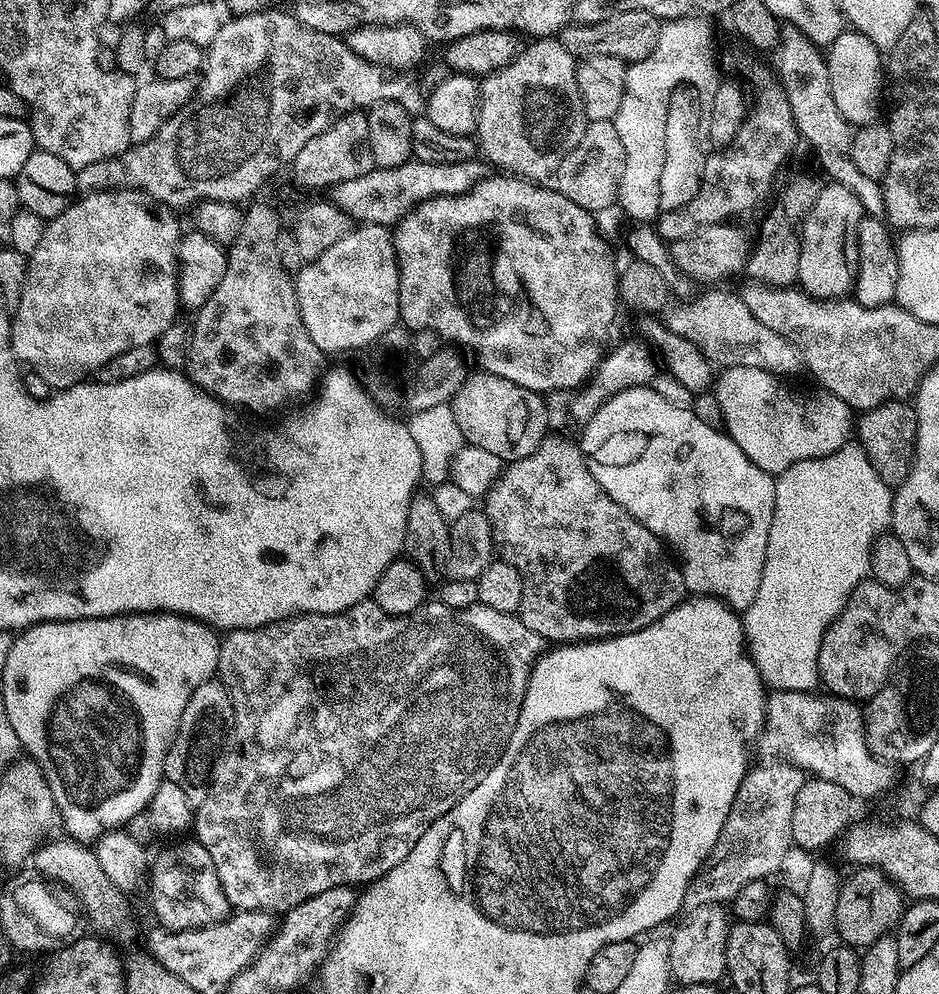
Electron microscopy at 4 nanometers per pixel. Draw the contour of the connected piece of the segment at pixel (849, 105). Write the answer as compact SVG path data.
M846 30L834 38L834 42L829 44L826 49L826 59L828 61L828 73L830 74L830 90L834 94L834 102L838 110L842 110L842 118L846 118L848 123L858 126L863 123L866 114L879 113L880 109L880 87L886 84L886 68L882 63L881 49L870 42L861 32L855 30Z

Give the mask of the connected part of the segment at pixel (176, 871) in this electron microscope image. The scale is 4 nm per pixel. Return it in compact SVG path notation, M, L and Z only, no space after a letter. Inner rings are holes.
M194 838L172 844L154 856L148 882L152 884L152 908L161 928L174 932L198 930L223 922L231 915L232 907L218 881L214 862Z

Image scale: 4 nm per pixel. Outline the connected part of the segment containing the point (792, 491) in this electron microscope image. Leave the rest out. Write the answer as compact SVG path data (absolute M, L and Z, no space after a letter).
M856 442L846 443L828 456L799 460L779 473L775 482L774 514L768 531L762 580L754 602L742 614L744 643L753 666L760 671L761 681L769 689L808 692L820 680L817 658L820 638L852 589L869 575L876 524L891 517L894 492Z

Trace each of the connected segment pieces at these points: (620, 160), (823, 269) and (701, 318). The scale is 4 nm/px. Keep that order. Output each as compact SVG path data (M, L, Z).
M592 120L584 128L584 133L579 133L578 139L573 143L569 152L566 152L560 160L554 173L554 187L561 192L570 202L578 202L588 212L599 214L603 208L613 207L617 199L617 188L620 184L620 170L624 167L624 153L620 151L620 139L615 123L608 120Z
M828 182L807 209L800 230L800 257L796 278L799 287L817 300L844 298L856 287L858 222L866 215L859 198L846 186Z
M712 286L700 290L693 300L684 300L681 304L669 303L663 309L663 327L673 337L689 340L700 351L705 361L720 364L721 369L734 366L750 366L777 374L785 374L792 368L793 349L770 326L758 322L746 306L743 295L727 292L724 286Z

